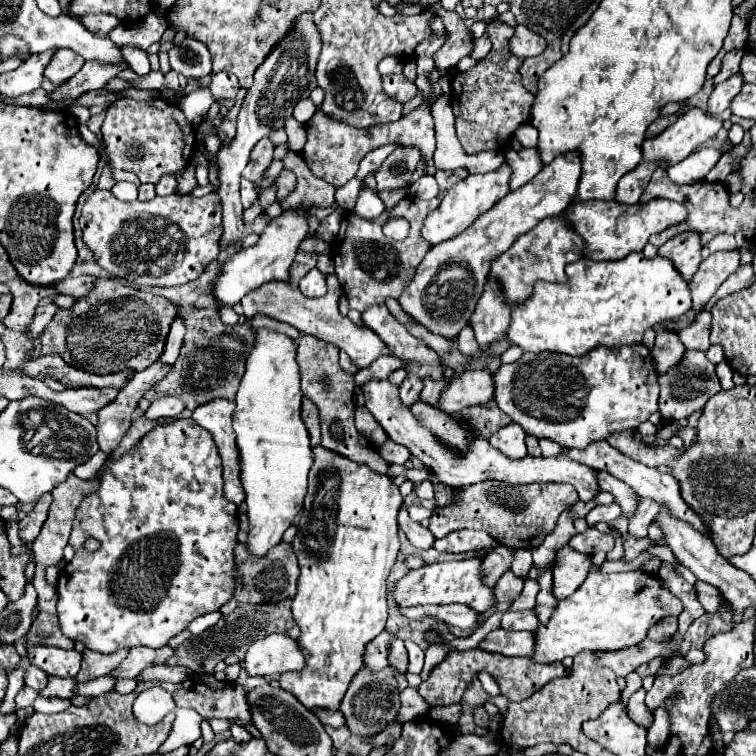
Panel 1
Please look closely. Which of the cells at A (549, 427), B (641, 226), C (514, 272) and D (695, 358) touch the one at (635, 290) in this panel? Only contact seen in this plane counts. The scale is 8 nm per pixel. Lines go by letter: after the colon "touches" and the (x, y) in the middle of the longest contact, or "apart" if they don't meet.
A: touches (582, 354)
B: touches (610, 260)
C: touches (548, 281)
D: apart

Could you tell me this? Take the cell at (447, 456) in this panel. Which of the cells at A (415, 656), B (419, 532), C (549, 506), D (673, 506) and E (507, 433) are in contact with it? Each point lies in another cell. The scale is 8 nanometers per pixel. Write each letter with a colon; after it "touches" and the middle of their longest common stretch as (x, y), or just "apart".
A: apart
B: apart
C: touches (525, 483)
D: touches (578, 462)
E: touches (503, 452)

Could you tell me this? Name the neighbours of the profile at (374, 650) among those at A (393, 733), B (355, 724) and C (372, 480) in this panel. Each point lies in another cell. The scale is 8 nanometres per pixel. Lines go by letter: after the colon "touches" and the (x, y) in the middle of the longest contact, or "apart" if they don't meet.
A: apart
B: touches (375, 670)
C: touches (367, 644)

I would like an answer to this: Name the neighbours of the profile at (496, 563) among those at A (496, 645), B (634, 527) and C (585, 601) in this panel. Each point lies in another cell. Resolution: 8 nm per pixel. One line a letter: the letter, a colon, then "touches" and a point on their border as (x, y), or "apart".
A: apart
B: apart
C: apart

